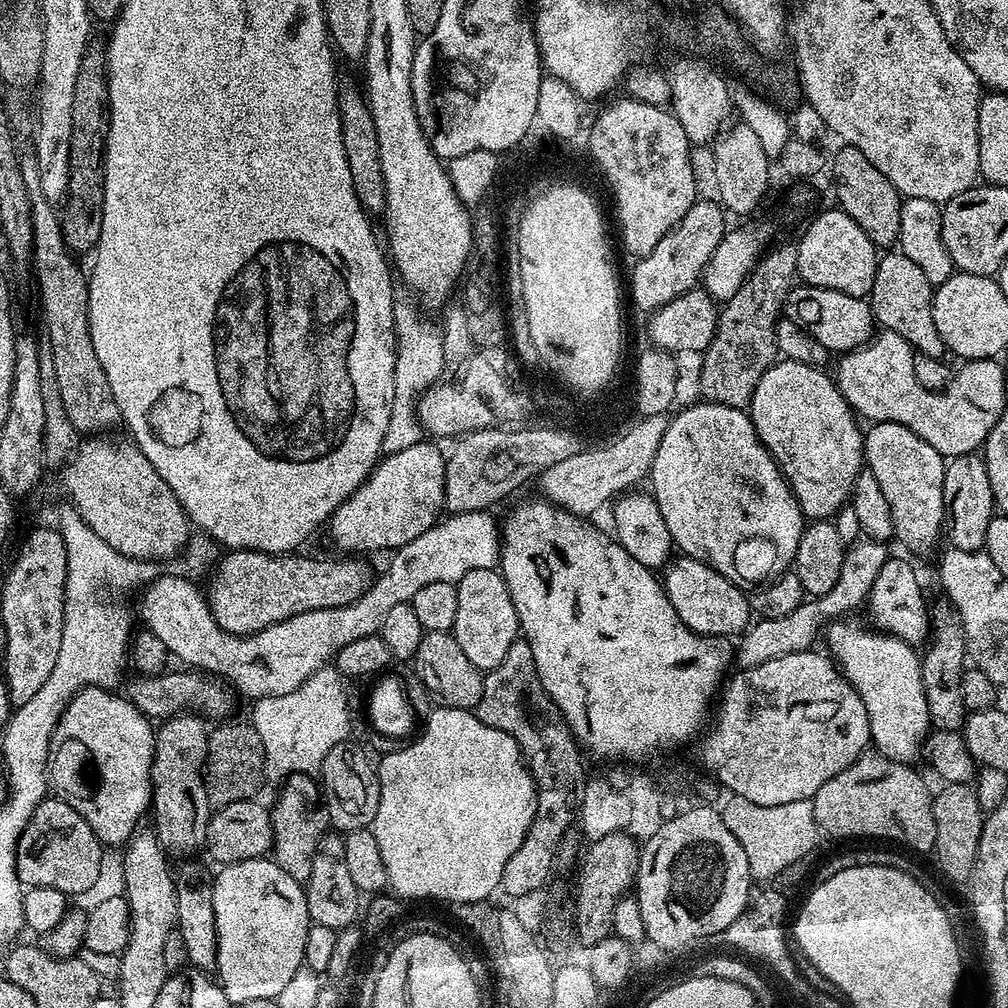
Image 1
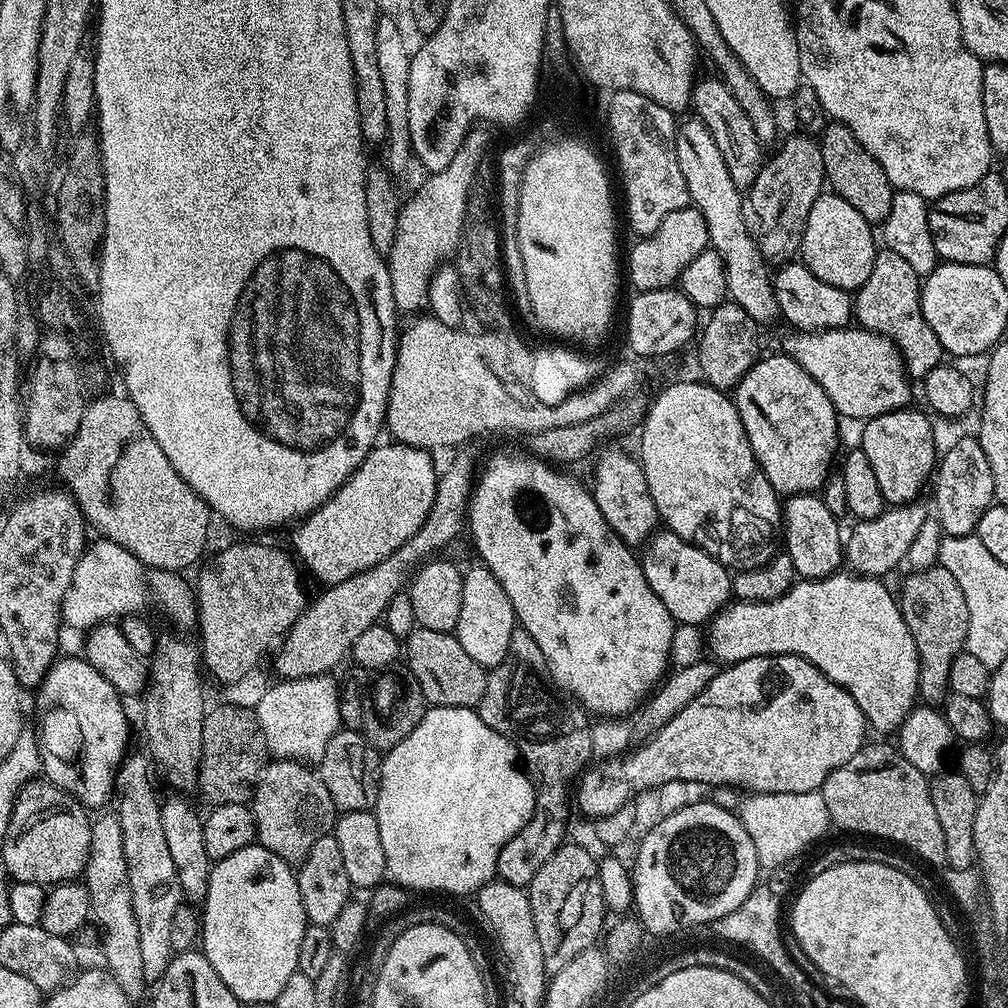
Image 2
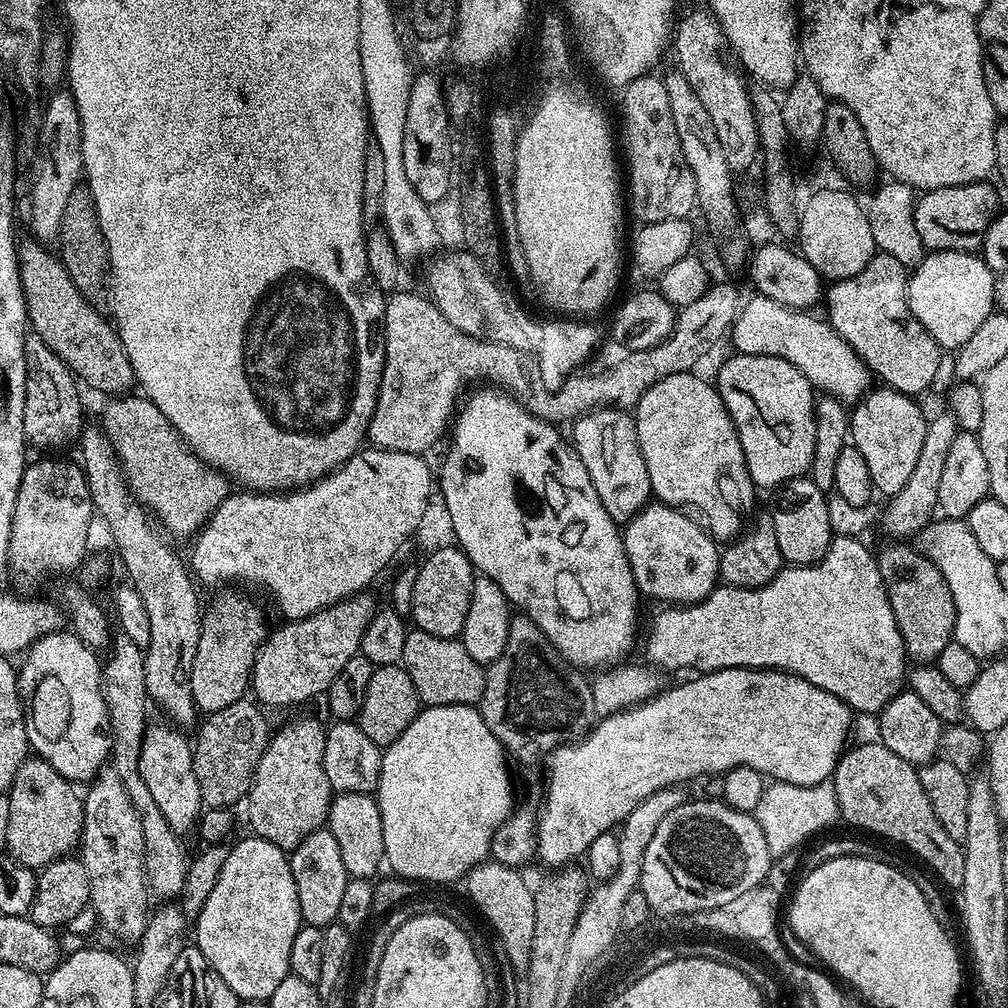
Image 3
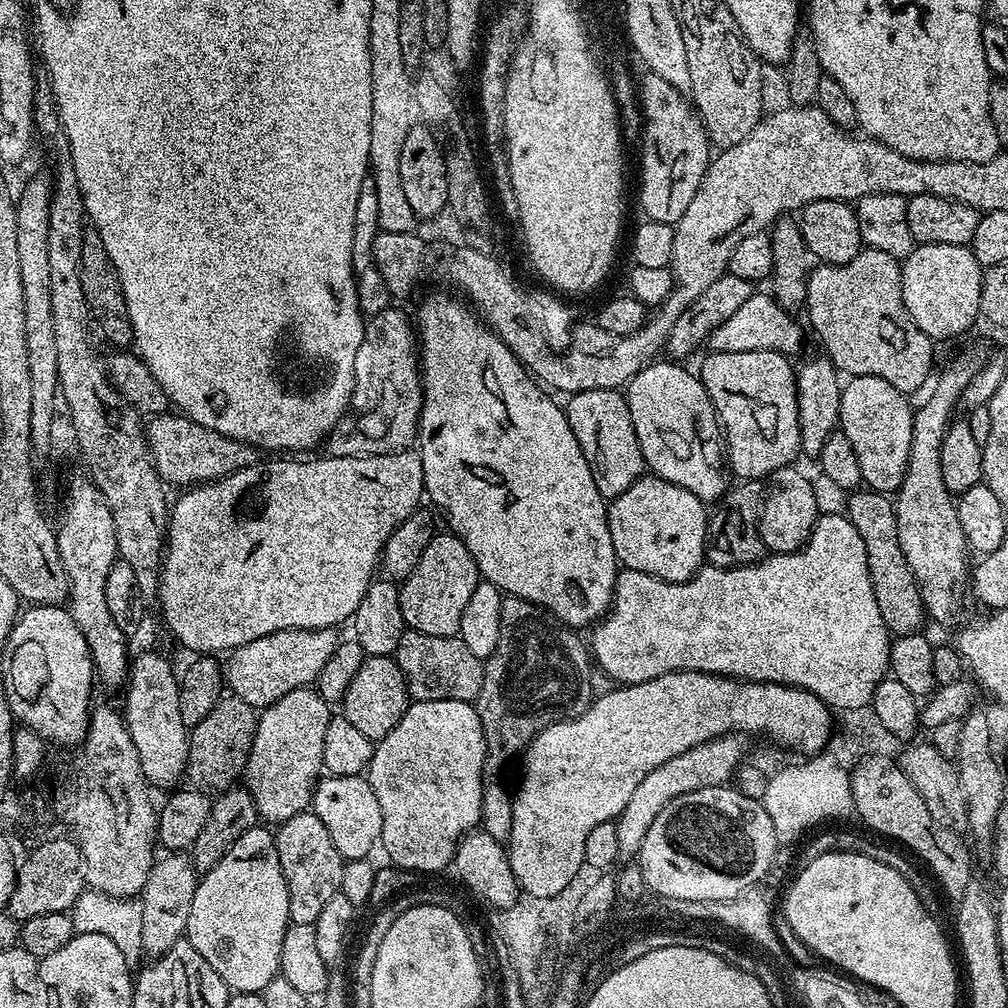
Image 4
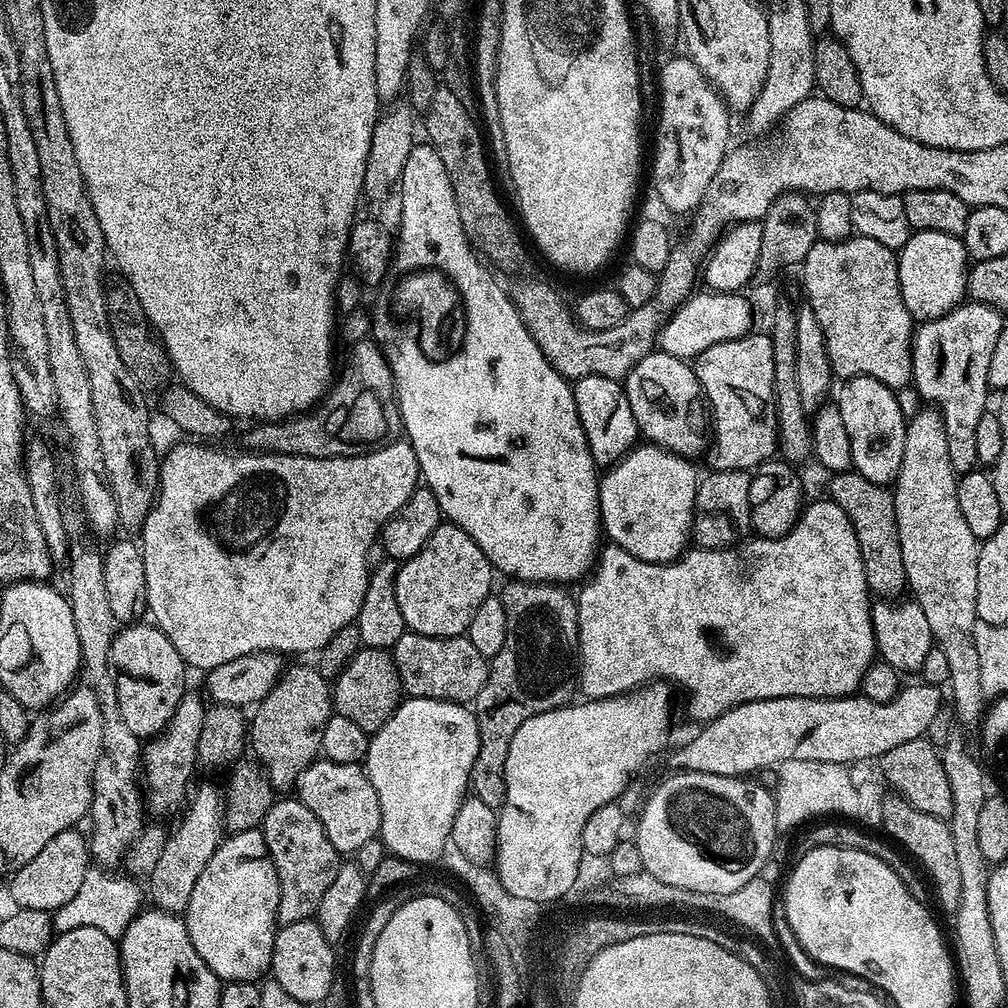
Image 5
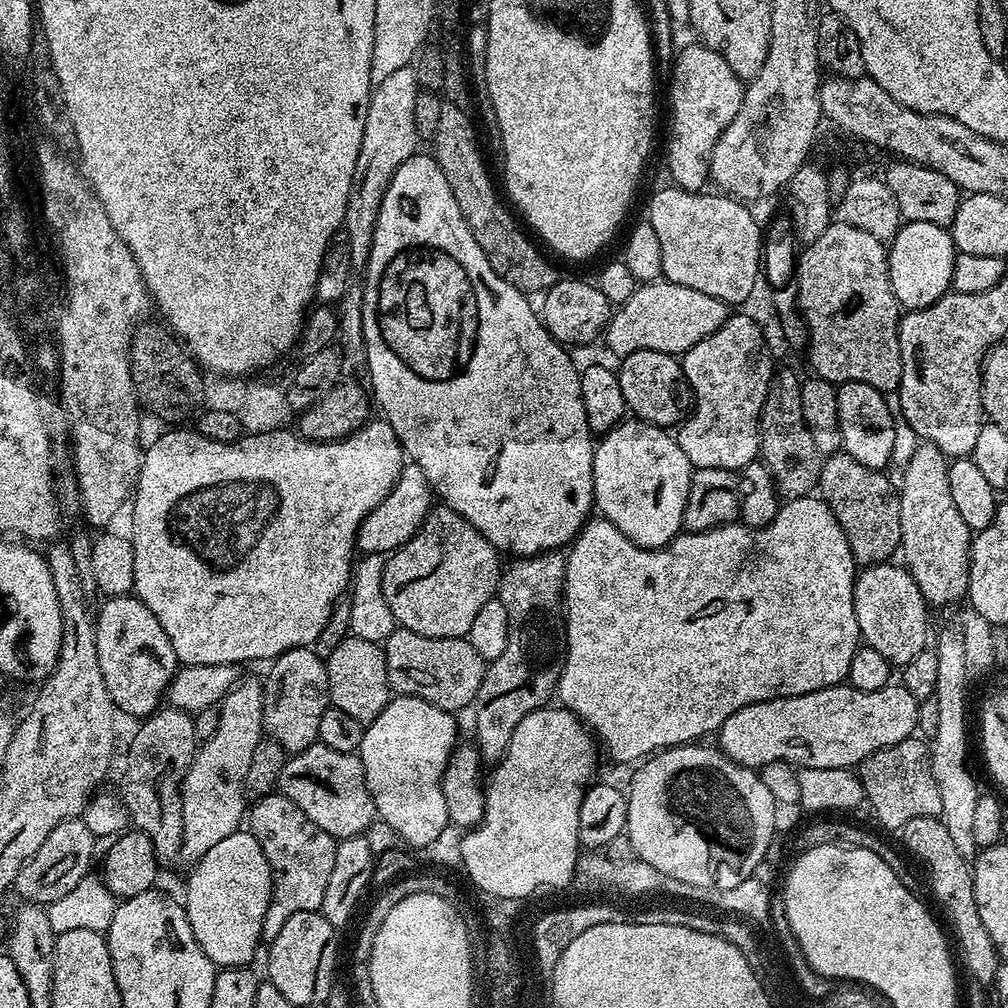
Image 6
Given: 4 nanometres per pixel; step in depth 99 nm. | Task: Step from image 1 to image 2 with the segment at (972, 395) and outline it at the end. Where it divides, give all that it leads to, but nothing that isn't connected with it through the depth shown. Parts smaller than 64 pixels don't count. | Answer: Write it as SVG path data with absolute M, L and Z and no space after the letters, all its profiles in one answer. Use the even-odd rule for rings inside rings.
M845 326L843 328L827 328L821 332L802 332L799 330L789 331L789 336L781 342L779 351L783 355L790 357L791 360L796 360L798 366L802 366L806 370L806 374L810 374L810 378L814 378L814 382L818 382L818 386L822 386L822 390L826 390L826 398L830 398L830 402L835 406L837 413L841 417L849 416L852 420L860 420L859 422L867 422L873 420L878 414L886 414L887 412L896 412L900 408L909 407L910 401L908 400L912 396L912 388L909 377L904 370L904 359L900 356L900 351L892 345L890 340L887 340L885 336L880 335L879 332L868 332L865 328L859 326Z

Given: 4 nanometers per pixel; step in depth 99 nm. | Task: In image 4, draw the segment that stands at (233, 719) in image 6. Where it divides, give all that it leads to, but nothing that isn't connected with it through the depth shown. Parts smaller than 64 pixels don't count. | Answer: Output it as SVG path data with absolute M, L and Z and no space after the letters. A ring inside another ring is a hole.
M164 854L152 865L152 872L145 884L140 904L142 906L142 950L145 955L159 958L178 941L185 939L190 918L190 902L198 873L191 859L184 854Z

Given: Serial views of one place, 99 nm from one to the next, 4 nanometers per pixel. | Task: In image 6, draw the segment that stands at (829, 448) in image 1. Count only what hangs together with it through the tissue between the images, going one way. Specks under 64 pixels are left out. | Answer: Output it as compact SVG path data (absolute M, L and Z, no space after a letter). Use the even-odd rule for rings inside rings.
M743 314L729 315L728 321L714 334L702 338L702 342L698 342L689 352L684 353L682 357L684 378L694 397L694 403L686 419L679 425L675 437L682 446L682 454L686 454L693 469L739 470L759 457L760 411L766 402L768 383L774 375L772 366L774 366L774 359L764 341L763 331Z

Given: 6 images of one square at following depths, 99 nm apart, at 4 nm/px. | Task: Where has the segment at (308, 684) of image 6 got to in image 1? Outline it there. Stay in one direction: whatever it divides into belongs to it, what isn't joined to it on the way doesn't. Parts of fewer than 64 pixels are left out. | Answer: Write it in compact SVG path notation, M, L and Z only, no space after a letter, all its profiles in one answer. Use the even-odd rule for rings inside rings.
M294 773L279 785L280 793L276 801L270 804L272 813L272 851L271 859L275 860L290 878L305 885L310 878L310 869L314 862L314 850L318 850L318 842L329 835L328 811L324 805L322 788L311 775Z

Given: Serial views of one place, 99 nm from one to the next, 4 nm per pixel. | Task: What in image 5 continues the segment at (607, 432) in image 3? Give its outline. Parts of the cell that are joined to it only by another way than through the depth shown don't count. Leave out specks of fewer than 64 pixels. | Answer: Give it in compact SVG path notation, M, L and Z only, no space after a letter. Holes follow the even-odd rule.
M587 376L572 384L572 393L578 406L578 418L582 422L586 442L590 446L590 454L597 469L607 470L636 447L640 436L640 428L634 422L634 410L630 410L624 385L621 381L610 378Z

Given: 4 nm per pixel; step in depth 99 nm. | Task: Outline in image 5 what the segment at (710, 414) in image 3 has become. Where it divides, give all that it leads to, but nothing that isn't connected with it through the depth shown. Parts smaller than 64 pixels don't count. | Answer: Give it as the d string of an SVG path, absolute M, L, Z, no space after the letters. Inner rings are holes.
M653 350L628 372L623 385L630 410L634 410L634 422L647 443L657 444L659 448L685 458L695 458L700 451L705 451L710 420L706 415L705 401L701 399L700 380L689 361Z

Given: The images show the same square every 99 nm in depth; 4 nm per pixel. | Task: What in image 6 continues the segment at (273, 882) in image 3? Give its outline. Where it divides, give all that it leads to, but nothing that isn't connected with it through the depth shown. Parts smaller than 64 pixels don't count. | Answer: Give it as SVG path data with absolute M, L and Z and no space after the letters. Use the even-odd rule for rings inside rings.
M247 830L230 834L230 838L222 838L218 846L206 850L203 858L195 861L191 868L188 889L182 895L182 903L198 946L202 946L206 958L210 958L220 968L251 965L251 960L256 956L256 947L262 944L262 920L266 918L272 897L272 868L268 865L262 846L258 846L258 838L254 838Z

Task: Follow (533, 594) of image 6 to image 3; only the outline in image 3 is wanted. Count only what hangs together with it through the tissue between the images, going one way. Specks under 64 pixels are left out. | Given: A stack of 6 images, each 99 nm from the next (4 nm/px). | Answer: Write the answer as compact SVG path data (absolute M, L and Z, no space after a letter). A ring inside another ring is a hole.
M516 614L509 619L502 654L494 663L487 665L486 686L478 707L480 717L486 726L490 726L511 763L515 767L517 764L521 774L528 779L528 801L521 808L519 805L512 815L505 818L502 826L494 830L490 853L491 859L502 866L520 870L523 864L537 859L536 826L546 788L542 783L542 772L540 776L536 767L539 764L541 767L561 744L575 742L592 731L598 717L591 683L581 669L565 661L550 638L538 630L529 616Z

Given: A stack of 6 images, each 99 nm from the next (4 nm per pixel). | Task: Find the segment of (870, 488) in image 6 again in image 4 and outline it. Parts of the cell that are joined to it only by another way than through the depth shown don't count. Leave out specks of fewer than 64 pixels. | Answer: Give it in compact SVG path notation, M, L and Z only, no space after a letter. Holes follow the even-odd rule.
M856 490L849 496L852 497L848 500L846 515L866 545L874 598L878 601L878 610L882 610L889 633L908 636L912 632L920 632L926 621L926 611L920 588L906 562L906 554L902 554L902 542L898 542L895 503L885 493L871 490Z

